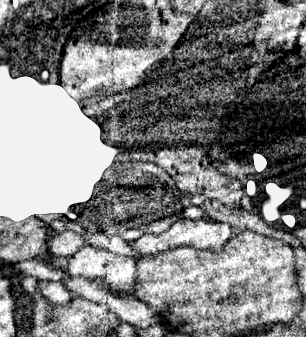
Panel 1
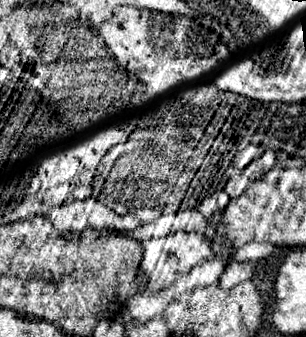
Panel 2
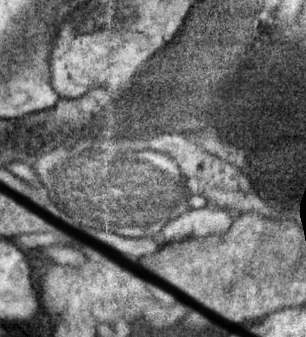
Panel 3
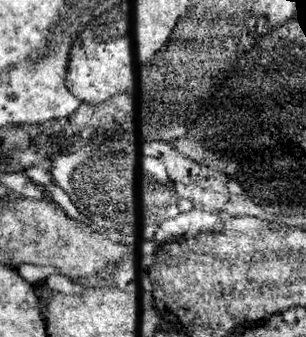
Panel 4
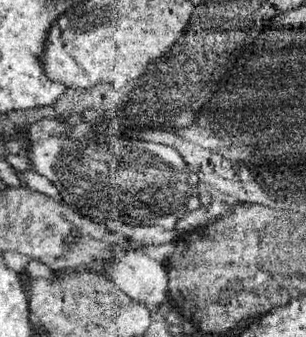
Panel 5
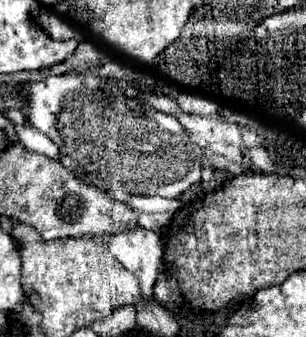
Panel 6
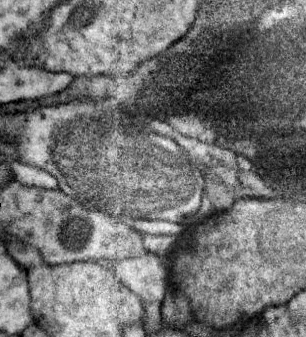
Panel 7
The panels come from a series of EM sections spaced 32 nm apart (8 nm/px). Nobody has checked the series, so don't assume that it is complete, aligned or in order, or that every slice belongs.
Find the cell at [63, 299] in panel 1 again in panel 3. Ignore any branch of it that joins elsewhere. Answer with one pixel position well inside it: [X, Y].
[71, 255]

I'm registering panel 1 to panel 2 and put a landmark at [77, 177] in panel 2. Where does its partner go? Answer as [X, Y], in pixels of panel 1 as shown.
[200, 195]

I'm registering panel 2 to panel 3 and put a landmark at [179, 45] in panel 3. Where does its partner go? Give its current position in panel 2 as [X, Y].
[113, 73]

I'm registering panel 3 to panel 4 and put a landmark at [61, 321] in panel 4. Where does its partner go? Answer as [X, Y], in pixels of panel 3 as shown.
[54, 289]

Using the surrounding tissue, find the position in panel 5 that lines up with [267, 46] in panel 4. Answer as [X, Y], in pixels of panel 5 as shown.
[280, 36]

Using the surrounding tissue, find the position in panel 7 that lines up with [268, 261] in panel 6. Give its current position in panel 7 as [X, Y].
[273, 280]

